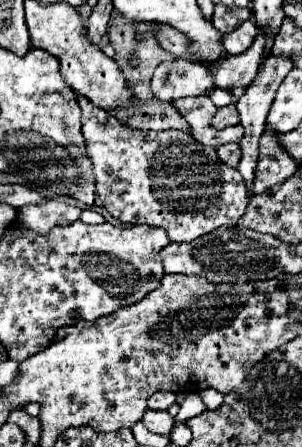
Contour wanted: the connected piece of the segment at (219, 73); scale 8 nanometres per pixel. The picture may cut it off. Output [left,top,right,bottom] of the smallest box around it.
[212,32,264,104]

